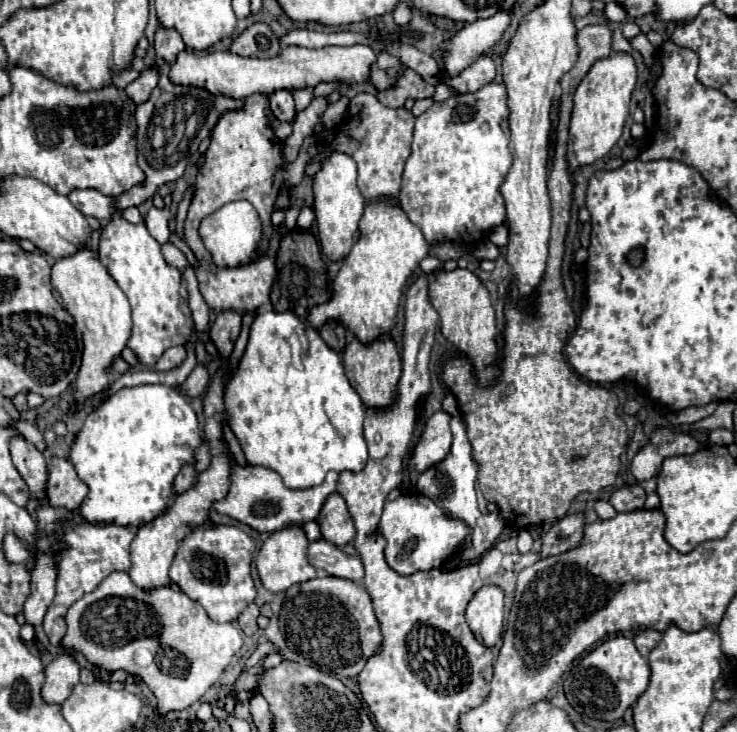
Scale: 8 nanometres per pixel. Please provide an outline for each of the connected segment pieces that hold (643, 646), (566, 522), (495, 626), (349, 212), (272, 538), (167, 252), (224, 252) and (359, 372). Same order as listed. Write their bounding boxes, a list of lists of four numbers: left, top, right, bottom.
[[634,630,662,656],[540,512,586,558],[466,586,504,648],[314,152,364,262],[256,526,318,594],[162,242,188,272],[200,200,260,266],[344,336,402,410]]

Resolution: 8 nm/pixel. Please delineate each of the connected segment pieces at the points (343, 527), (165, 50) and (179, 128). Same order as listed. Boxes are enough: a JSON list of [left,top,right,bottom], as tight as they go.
[[318,494,356,548],[154,26,184,62],[116,74,244,212]]

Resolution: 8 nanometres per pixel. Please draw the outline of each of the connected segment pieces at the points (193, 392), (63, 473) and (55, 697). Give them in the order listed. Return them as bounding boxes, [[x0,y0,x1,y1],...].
[[182,362,210,398],[46,458,88,510],[42,654,80,704]]

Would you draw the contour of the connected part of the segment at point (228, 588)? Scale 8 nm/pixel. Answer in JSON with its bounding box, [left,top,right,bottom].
[170,526,256,622]

